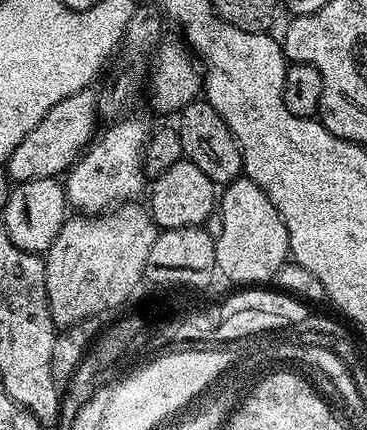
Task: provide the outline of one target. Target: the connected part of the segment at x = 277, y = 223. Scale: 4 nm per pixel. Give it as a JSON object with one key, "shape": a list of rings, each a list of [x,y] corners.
{"shape":[[[238,178],[231,183],[224,185],[223,191],[219,196],[219,211],[223,216],[223,234],[220,234],[217,239],[217,270],[223,277],[226,276],[229,280],[234,280],[237,286],[261,286],[266,282],[272,281],[277,275],[277,271],[283,267],[290,259],[291,253],[289,250],[289,231],[287,226],[283,226],[283,218],[279,218],[279,210],[275,210],[275,206],[271,206],[271,198],[267,198],[267,194],[263,194],[263,190],[259,190],[259,186],[255,186],[255,182],[251,182],[248,178]]]}

